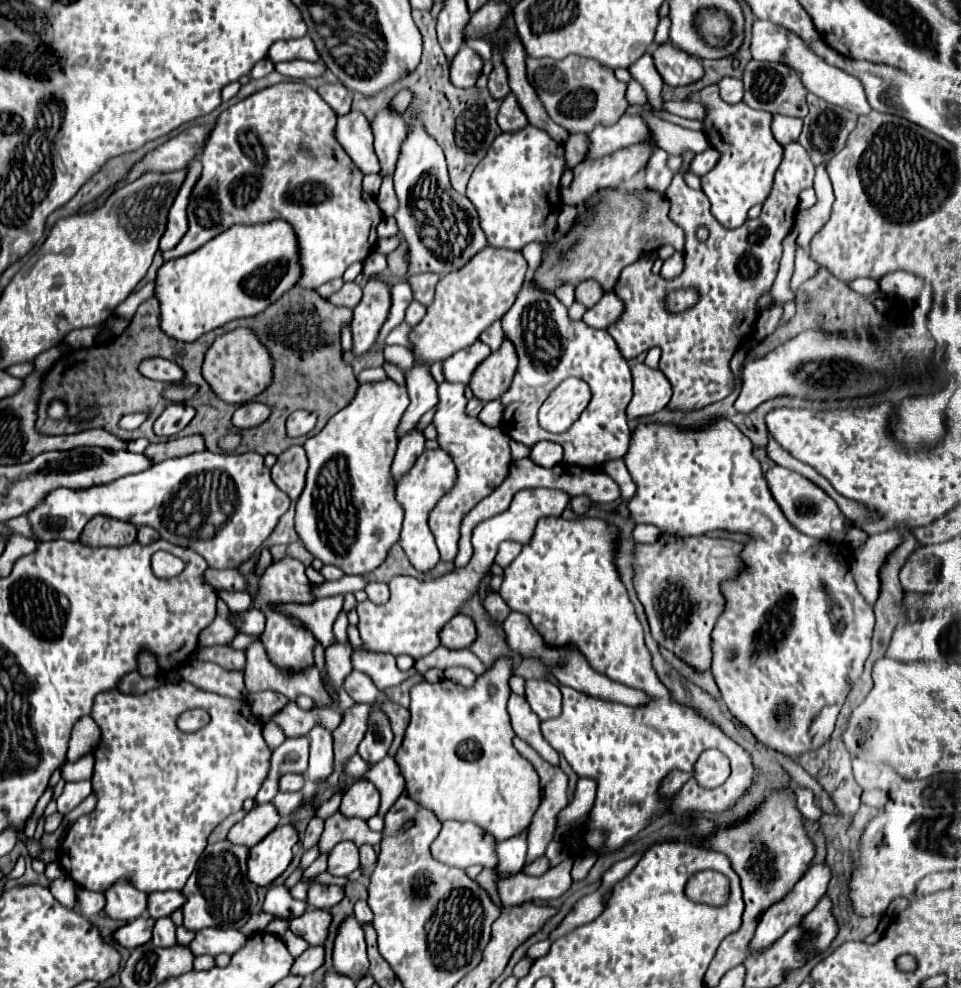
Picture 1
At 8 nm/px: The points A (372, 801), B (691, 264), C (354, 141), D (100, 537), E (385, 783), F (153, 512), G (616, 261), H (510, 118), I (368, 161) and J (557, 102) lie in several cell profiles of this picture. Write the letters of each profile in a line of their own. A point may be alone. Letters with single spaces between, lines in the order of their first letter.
A
B
C I
D
E
F
G
H
J

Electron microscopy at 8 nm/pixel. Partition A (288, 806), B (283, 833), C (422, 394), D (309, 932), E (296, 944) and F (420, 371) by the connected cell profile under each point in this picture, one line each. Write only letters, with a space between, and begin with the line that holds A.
A
B
C F
D
E

